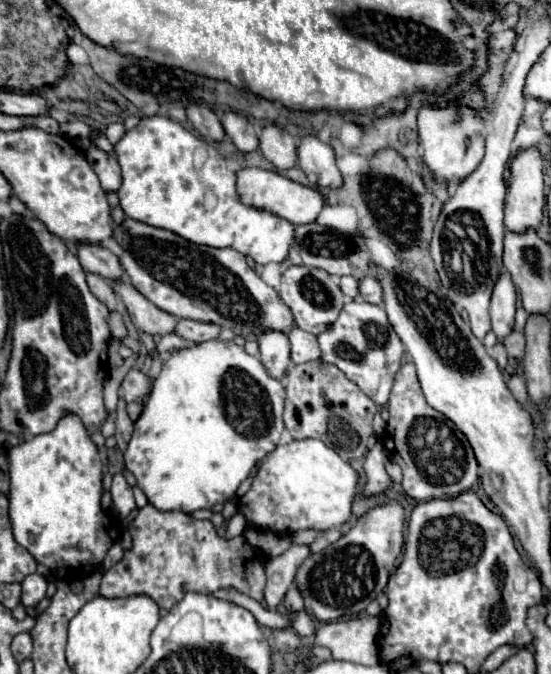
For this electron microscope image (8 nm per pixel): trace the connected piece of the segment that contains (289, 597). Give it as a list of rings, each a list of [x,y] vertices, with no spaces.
[[[290,587],[290,591],[286,593],[286,597],[284,597],[284,607],[286,607],[286,611],[290,611],[290,613],[304,609],[302,595],[300,595],[300,591],[298,591],[296,587]]]

